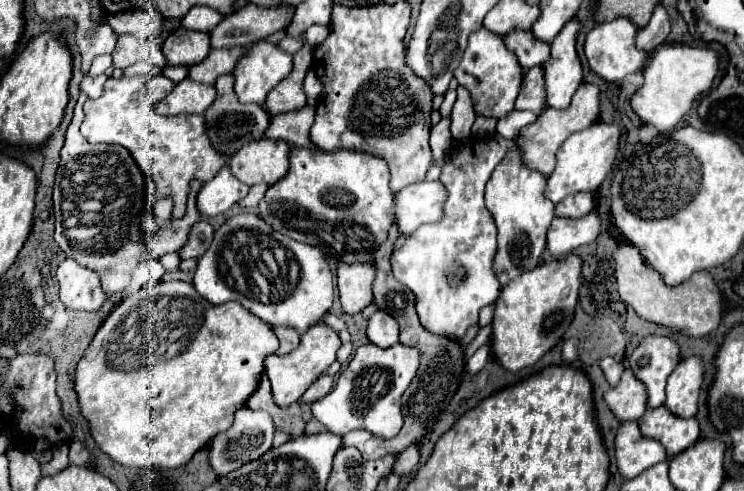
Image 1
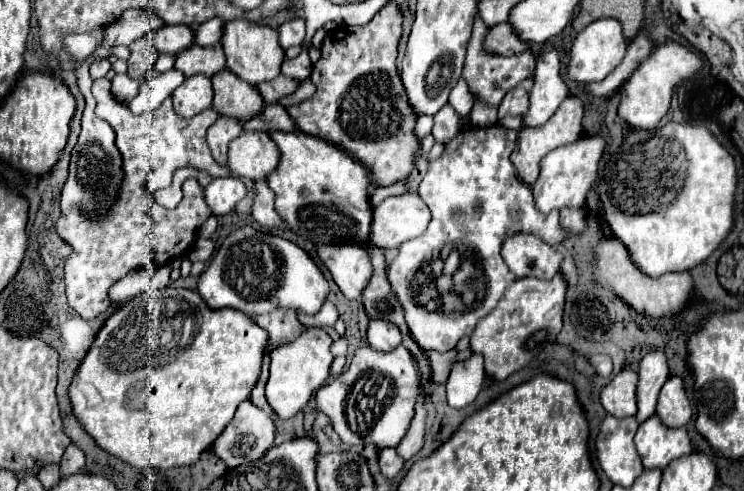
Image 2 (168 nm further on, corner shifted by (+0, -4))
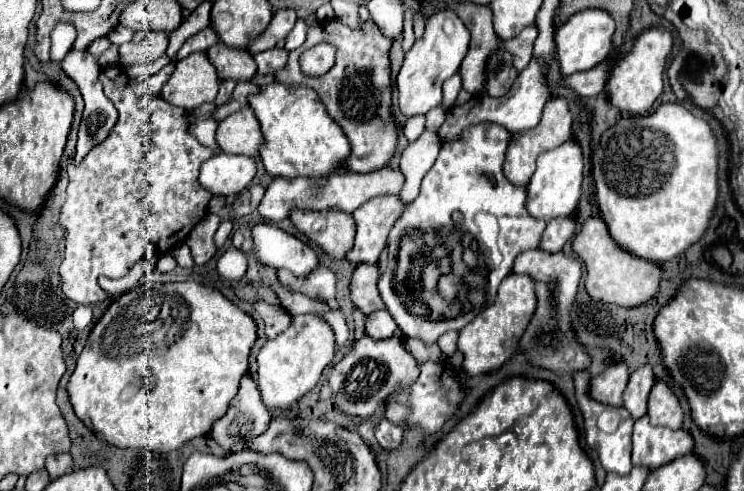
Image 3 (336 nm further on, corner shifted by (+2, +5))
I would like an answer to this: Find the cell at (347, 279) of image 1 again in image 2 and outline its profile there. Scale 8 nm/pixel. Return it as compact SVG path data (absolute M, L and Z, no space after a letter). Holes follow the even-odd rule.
M358 243L344 245L316 245L316 253L332 273L332 279L348 299L360 299L372 265L368 251Z

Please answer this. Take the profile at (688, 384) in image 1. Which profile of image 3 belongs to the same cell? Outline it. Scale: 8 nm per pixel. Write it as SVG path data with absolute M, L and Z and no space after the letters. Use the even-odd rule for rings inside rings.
M658 380L648 398L648 418L654 426L668 426L678 430L682 426L684 410L676 392L662 380Z

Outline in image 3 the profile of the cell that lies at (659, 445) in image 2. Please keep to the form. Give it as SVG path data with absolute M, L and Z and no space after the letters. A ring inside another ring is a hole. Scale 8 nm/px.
M642 416L634 424L632 432L632 462L634 466L646 466L650 470L672 462L694 450L694 440L686 430L670 430L664 426L652 426L648 416Z

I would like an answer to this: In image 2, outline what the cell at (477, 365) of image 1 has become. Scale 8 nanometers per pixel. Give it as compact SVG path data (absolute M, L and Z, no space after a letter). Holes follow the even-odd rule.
M472 355L470 359L456 363L446 383L448 403L452 407L466 407L476 399L484 379L486 379L486 373L484 373L482 355Z

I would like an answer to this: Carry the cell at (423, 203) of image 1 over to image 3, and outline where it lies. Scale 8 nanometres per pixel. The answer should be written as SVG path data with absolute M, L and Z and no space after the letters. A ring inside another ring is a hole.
M382 194L360 206L352 218L356 222L356 240L348 252L350 264L378 262L388 244L388 234L396 220L404 214L404 204L396 194Z

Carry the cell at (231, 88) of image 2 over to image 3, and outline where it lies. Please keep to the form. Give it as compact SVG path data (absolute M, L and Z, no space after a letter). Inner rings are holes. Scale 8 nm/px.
M222 42L208 50L208 58L214 64L220 80L248 82L256 74L256 62L248 50L234 50Z

